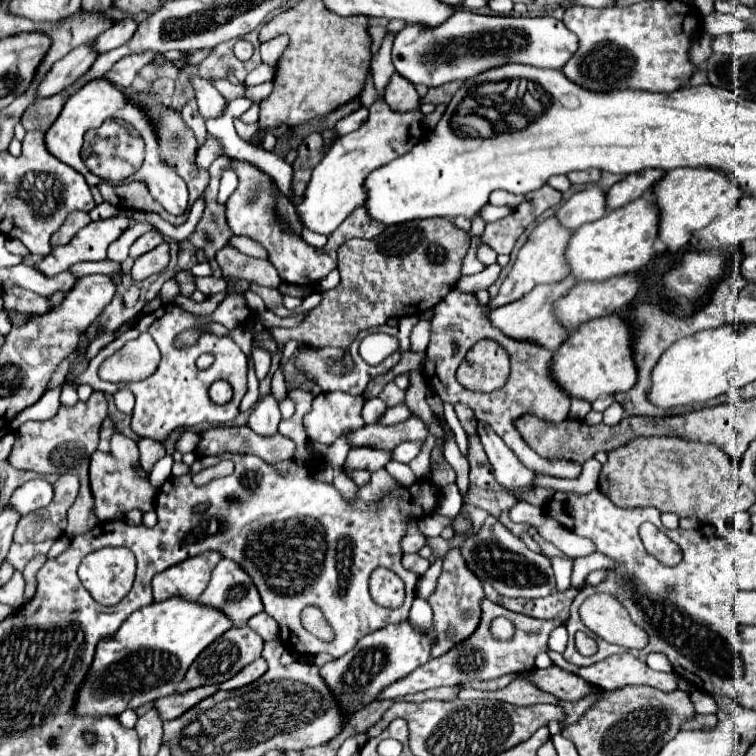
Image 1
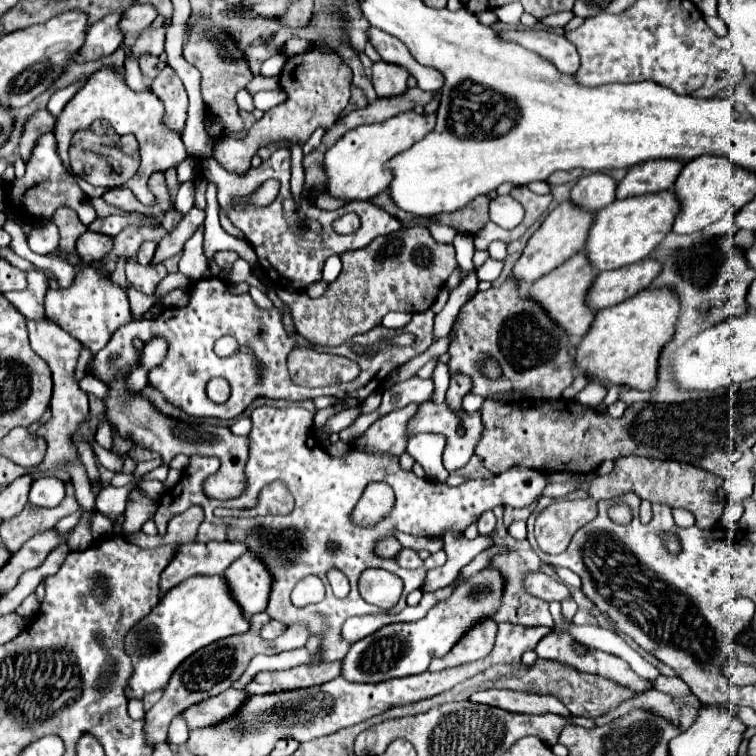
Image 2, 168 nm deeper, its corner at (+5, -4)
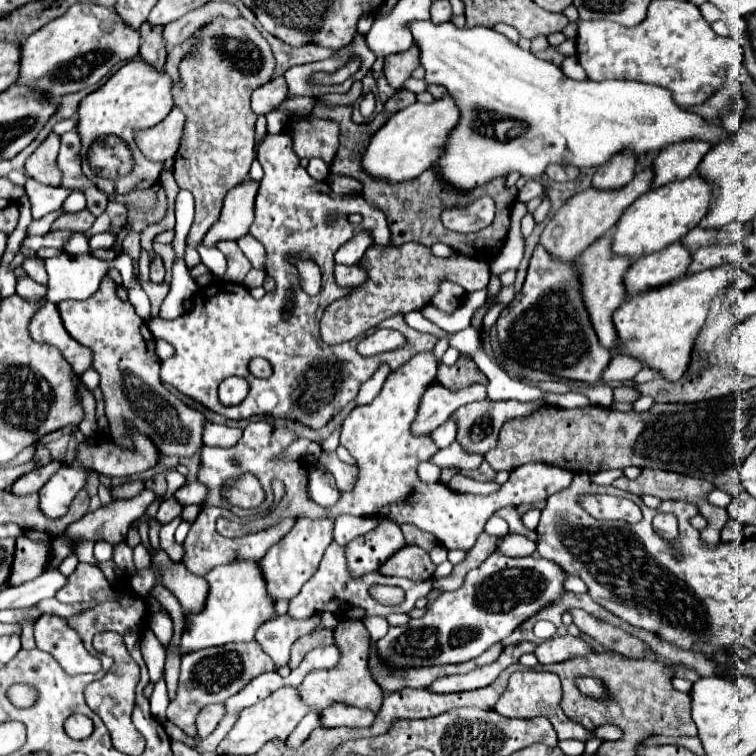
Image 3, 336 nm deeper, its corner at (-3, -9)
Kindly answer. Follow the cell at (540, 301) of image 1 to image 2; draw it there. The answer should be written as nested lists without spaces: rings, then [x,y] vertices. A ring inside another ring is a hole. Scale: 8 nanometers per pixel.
[[[580,249],[576,257],[570,257],[568,261],[564,261],[564,265],[560,265],[552,273],[546,273],[544,277],[540,277],[540,281],[528,287],[528,295],[538,301],[562,329],[566,329],[572,343],[578,343],[584,337],[584,333],[592,325],[592,317],[596,315],[586,305],[586,295],[592,287],[592,277],[596,277],[596,269],[588,265],[588,257],[584,257],[584,249]]]

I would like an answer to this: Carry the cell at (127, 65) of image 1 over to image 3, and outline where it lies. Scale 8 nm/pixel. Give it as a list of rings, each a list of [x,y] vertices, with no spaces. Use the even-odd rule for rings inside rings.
[[[208,2],[200,10],[192,10],[192,12],[184,14],[184,18],[164,26],[166,50],[172,50],[174,46],[186,42],[196,30],[200,30],[200,26],[204,26],[204,22],[210,22],[212,18],[216,18],[216,14],[226,16],[226,18],[240,16],[238,8],[228,2]]]

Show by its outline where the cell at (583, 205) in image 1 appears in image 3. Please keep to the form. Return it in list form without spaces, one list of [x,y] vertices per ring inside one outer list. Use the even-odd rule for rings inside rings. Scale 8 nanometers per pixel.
[[[624,154],[624,158],[618,158],[616,162],[608,162],[608,166],[596,170],[592,178],[592,188],[596,190],[624,188],[634,178],[634,166],[636,166],[636,158],[628,158],[628,154]]]

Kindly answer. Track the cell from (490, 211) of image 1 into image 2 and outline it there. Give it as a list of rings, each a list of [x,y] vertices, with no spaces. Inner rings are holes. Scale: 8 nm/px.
[[[496,195],[490,203],[490,221],[502,229],[514,229],[524,219],[524,207],[512,195]]]

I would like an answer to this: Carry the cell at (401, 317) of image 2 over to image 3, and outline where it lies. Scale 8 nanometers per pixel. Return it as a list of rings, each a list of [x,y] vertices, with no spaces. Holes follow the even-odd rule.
[[[414,310],[414,312],[406,314],[406,316],[404,316],[404,322],[406,322],[408,326],[416,328],[416,330],[422,330],[422,332],[432,332],[432,330],[436,330],[436,328],[438,328],[436,324],[428,322],[428,320],[420,314],[420,310]]]

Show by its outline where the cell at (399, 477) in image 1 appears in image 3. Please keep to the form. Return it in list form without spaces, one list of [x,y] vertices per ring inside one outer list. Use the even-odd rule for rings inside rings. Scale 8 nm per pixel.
[[[452,442],[448,448],[438,450],[438,454],[430,458],[430,462],[436,464],[436,466],[440,466],[440,468],[444,468],[444,466],[460,466],[460,468],[464,468],[464,470],[474,470],[474,468],[478,468],[482,460],[484,460],[482,456],[468,456],[468,454],[460,448],[458,442]]]

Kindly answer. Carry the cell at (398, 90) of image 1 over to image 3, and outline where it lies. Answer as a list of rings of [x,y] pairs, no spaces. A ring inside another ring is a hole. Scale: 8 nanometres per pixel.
[[[412,46],[412,50],[408,50],[404,54],[396,54],[392,58],[386,58],[384,76],[394,90],[400,90],[404,86],[404,82],[412,76],[412,72],[418,68],[418,64],[420,64],[418,50],[416,50],[416,46]]]

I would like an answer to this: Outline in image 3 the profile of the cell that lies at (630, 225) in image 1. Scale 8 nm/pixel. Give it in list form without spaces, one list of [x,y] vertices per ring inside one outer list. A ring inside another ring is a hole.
[[[696,174],[688,180],[672,182],[642,194],[622,212],[612,236],[612,252],[618,256],[628,256],[630,260],[638,260],[642,256],[660,252],[674,242],[680,242],[686,232],[692,230],[708,212],[710,196],[710,186]]]

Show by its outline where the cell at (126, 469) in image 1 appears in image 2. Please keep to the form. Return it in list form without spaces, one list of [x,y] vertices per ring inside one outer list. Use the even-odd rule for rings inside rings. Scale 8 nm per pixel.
[[[102,421],[102,423],[98,425],[94,439],[96,439],[102,447],[106,447],[106,449],[112,447],[112,429],[110,429],[110,423],[108,423],[108,421]]]

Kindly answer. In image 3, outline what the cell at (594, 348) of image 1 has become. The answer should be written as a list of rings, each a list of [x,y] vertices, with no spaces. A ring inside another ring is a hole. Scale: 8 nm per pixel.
[[[724,264],[628,298],[612,316],[618,336],[618,346],[612,348],[612,354],[632,356],[644,366],[656,370],[668,382],[680,380],[688,368],[692,344],[706,320],[710,300],[720,290],[734,286],[738,276],[740,270],[736,266]]]

